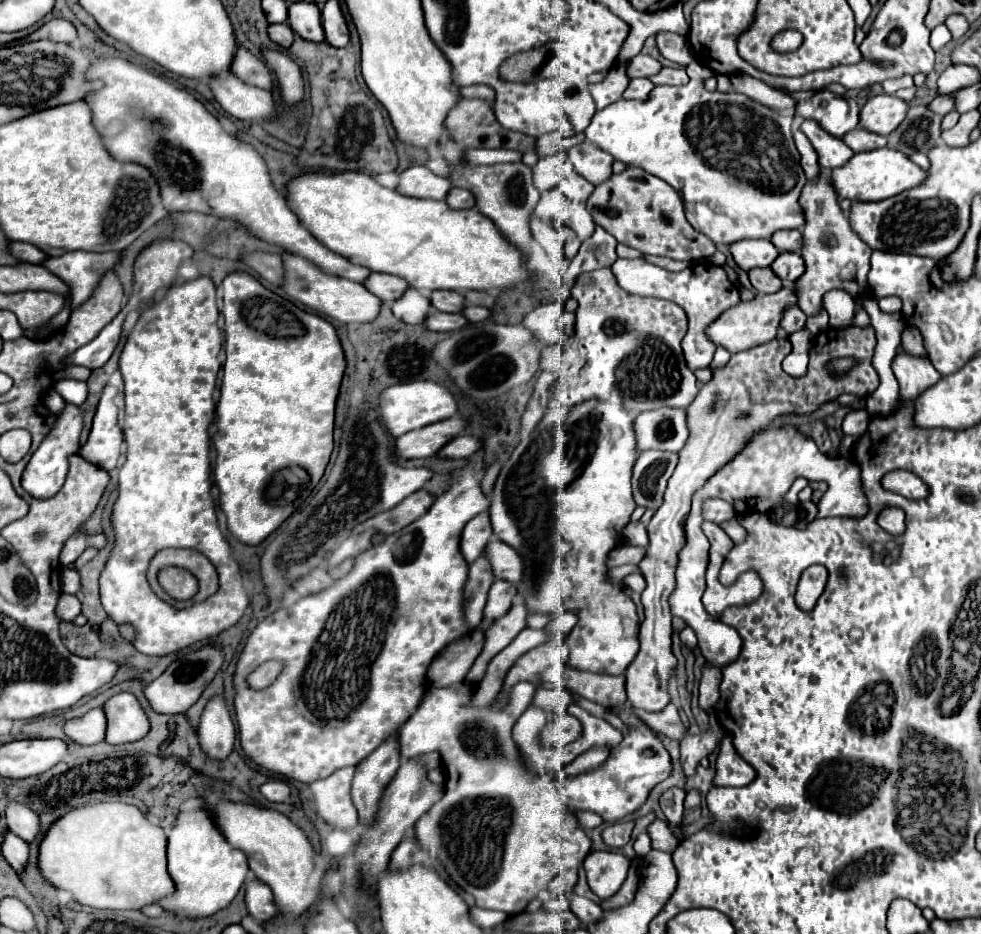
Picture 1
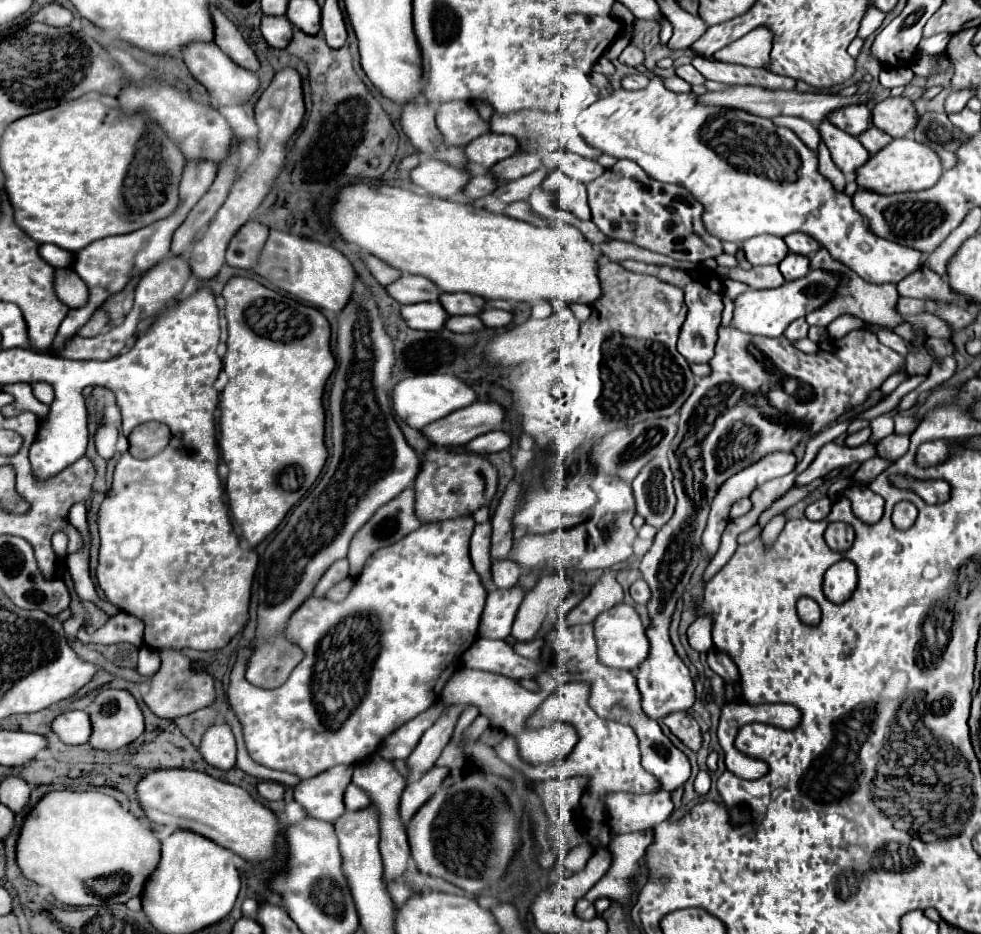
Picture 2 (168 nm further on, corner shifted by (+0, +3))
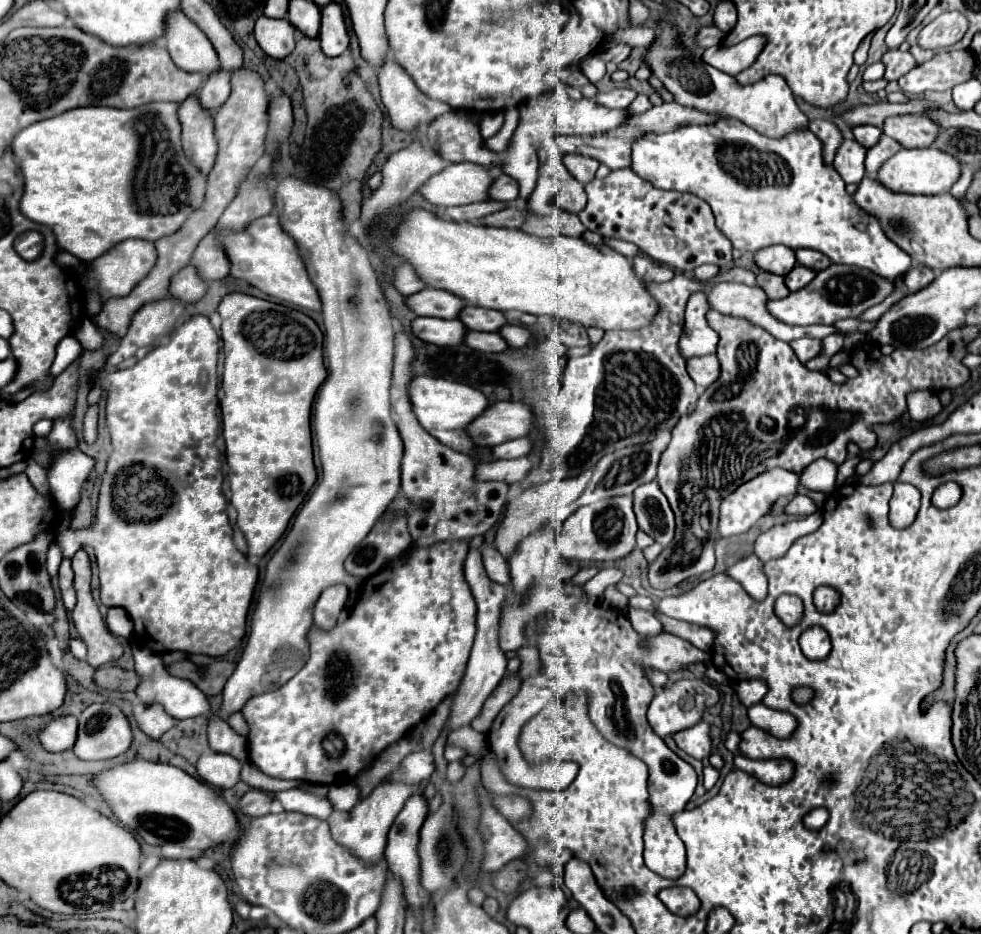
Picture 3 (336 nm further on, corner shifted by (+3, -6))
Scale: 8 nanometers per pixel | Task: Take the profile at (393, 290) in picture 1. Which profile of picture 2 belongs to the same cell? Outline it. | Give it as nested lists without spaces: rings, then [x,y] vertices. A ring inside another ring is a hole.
[[[402,275],[398,281],[386,287],[388,295],[398,303],[420,303],[420,301],[438,301],[440,289],[420,275]]]

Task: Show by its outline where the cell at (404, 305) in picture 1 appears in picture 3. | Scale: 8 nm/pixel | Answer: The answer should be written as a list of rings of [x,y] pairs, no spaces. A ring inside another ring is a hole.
[[[415,318],[411,330],[417,338],[435,346],[459,346],[463,344],[463,334],[467,334],[467,328],[459,320],[439,318]]]

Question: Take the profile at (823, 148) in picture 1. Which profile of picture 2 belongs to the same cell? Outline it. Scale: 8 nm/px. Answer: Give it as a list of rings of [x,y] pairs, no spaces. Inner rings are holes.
[[[822,121],[818,125],[820,139],[830,149],[832,161],[838,165],[838,169],[846,175],[848,181],[854,179],[854,169],[864,165],[870,157],[870,153],[860,145],[860,141],[838,127],[834,127],[830,121]]]

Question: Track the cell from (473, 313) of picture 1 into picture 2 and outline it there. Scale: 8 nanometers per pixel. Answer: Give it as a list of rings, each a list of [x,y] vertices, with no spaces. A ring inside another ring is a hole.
[[[484,309],[478,317],[486,327],[492,327],[492,329],[508,327],[510,321],[512,321],[512,313],[510,311],[498,311],[498,309]]]

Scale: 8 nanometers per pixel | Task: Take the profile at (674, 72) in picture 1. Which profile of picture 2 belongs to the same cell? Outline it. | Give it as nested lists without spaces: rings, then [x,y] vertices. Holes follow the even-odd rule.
[[[678,75],[664,79],[664,83],[666,83],[666,87],[668,87],[670,91],[674,91],[674,93],[688,93],[688,91],[692,89],[692,85],[690,85],[690,83],[686,83],[684,79],[680,79]]]

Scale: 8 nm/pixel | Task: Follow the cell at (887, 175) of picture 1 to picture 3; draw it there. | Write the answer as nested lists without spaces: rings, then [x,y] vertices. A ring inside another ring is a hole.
[[[917,148],[917,150],[899,150],[893,158],[887,160],[887,164],[881,166],[877,172],[877,178],[893,192],[905,192],[905,194],[943,194],[949,192],[951,186],[961,176],[961,164],[957,158],[951,158],[951,154],[943,154],[943,150],[937,148]]]

